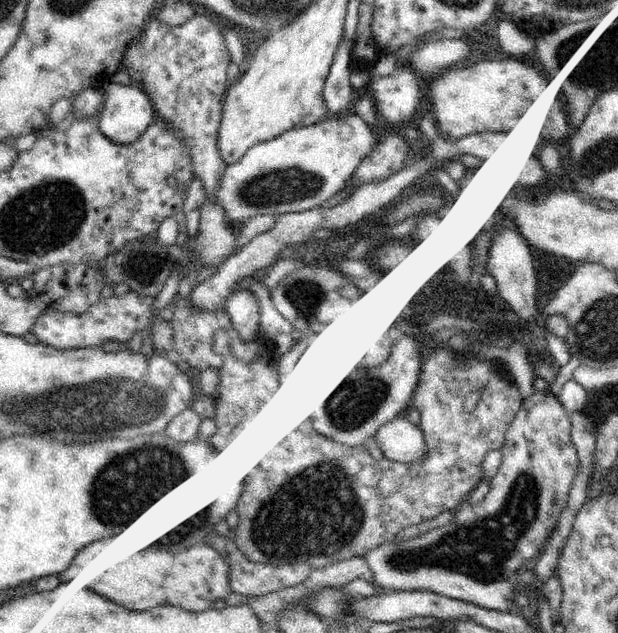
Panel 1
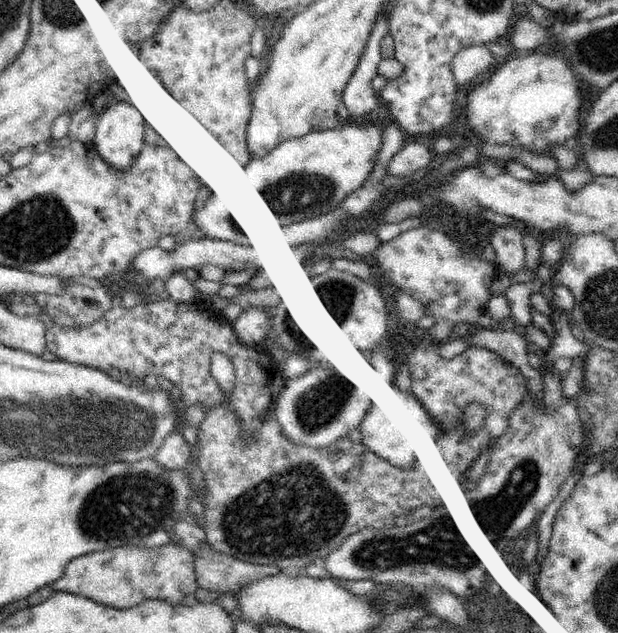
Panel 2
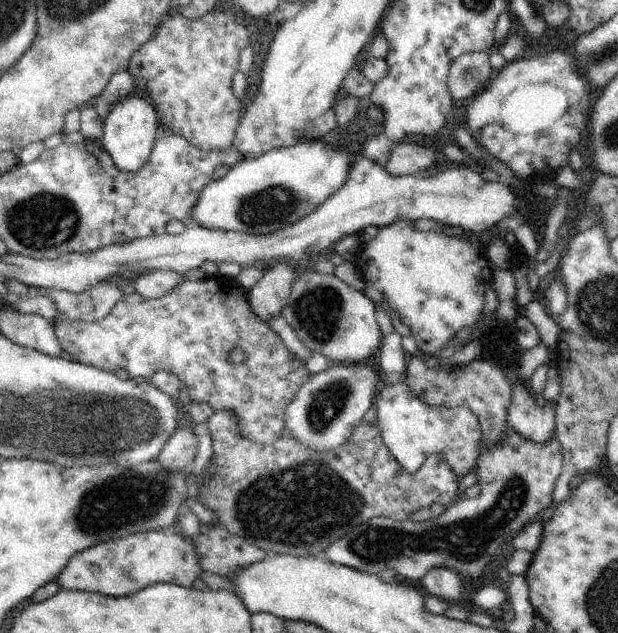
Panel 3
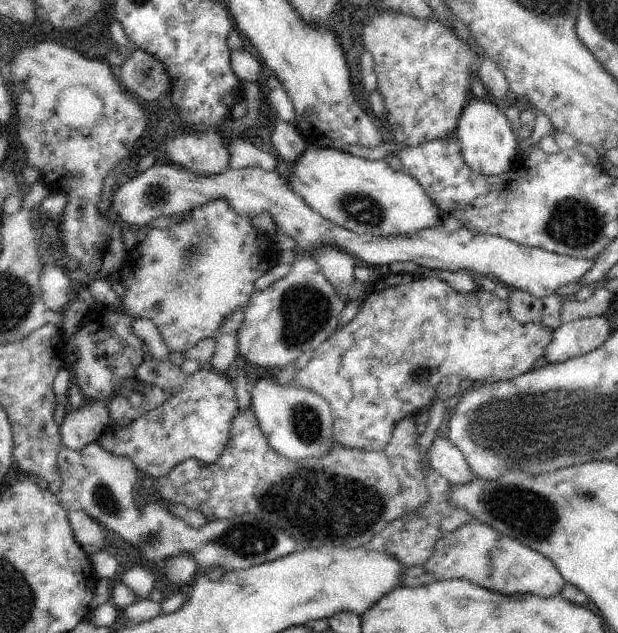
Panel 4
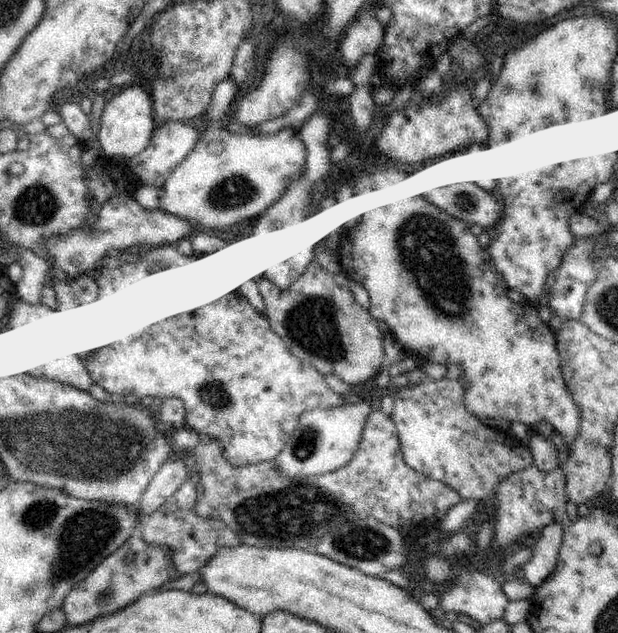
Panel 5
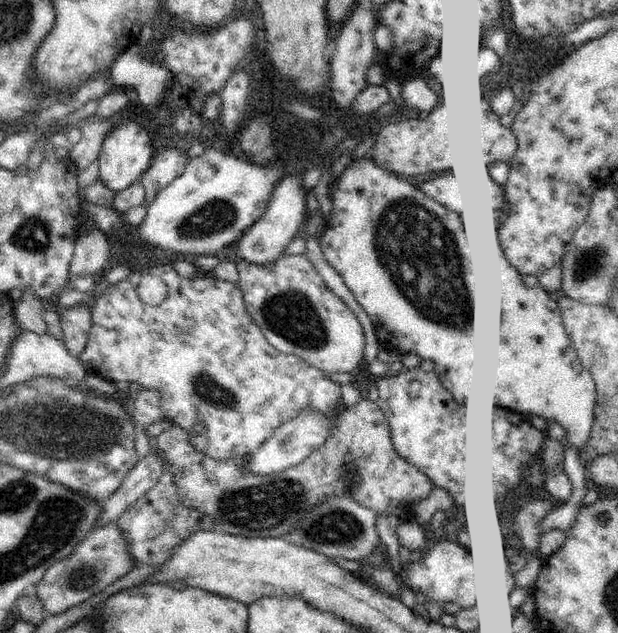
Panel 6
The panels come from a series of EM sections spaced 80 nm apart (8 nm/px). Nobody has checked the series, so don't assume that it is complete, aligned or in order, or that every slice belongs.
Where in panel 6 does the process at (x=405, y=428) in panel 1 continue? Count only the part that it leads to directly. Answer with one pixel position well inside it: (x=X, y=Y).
(x=459, y=449)

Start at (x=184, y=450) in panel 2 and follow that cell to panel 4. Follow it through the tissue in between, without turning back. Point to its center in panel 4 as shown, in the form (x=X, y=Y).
(x=443, y=457)

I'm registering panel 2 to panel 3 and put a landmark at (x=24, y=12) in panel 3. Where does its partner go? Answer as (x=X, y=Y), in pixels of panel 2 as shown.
(x=20, y=15)

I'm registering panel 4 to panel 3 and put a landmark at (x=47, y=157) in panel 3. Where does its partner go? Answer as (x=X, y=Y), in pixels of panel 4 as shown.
(x=570, y=157)

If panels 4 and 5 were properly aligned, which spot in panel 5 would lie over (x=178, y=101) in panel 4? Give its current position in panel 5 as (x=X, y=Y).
(x=432, y=81)

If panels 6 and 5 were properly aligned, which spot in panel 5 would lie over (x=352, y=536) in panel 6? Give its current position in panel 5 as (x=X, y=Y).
(x=368, y=546)

